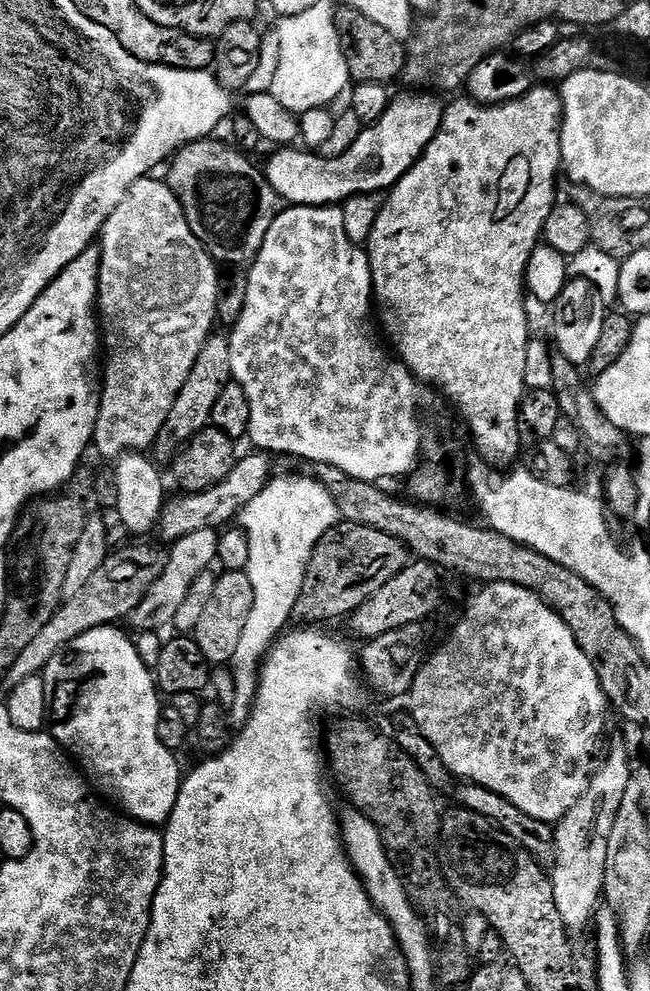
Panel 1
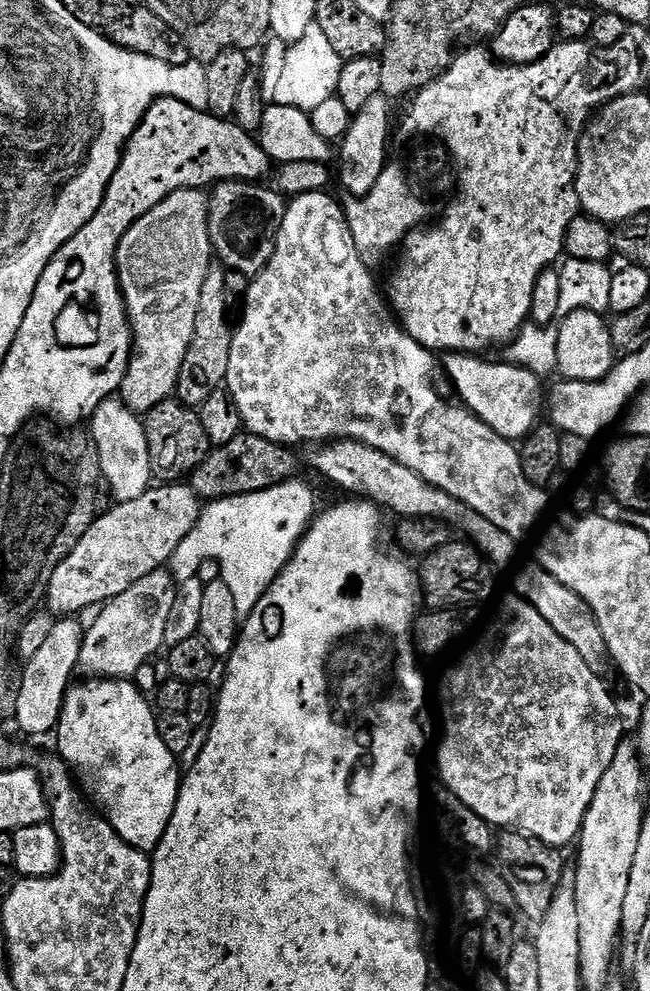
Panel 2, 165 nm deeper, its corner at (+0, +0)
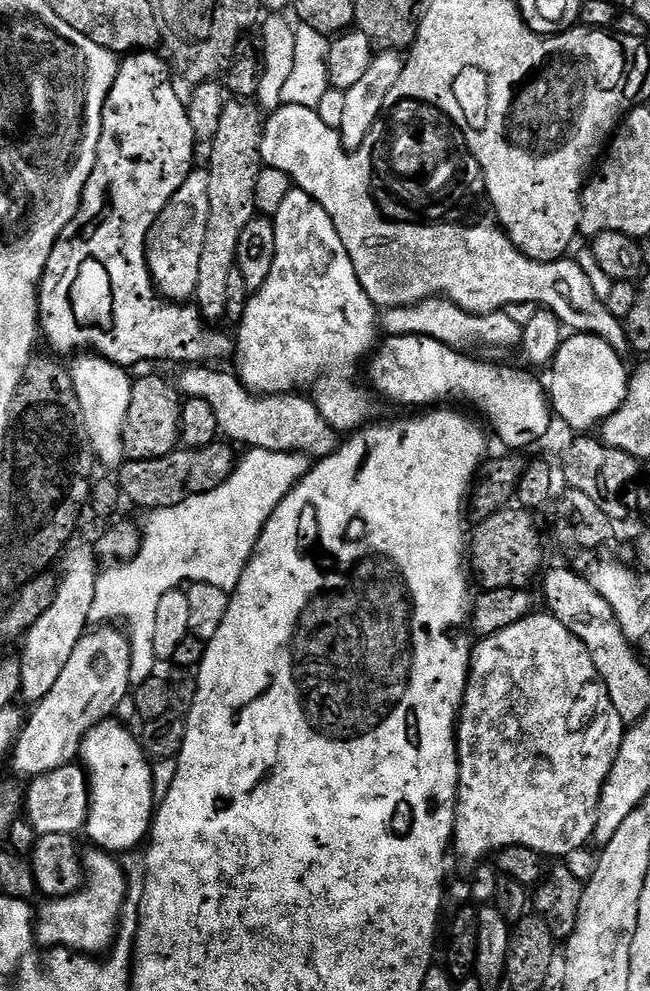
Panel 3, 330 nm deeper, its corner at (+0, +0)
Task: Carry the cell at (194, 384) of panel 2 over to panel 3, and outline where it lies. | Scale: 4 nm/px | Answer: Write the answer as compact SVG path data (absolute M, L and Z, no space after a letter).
M229 99L222 110L216 137L210 141L212 157L206 165L210 212L206 218L202 258L198 258L198 286L194 297L195 307L208 322L225 319L230 274L237 271L238 242L242 238L242 230L246 230L248 223L257 215L254 186L262 167L260 147L264 133L264 120L259 114L255 103L247 99Z

